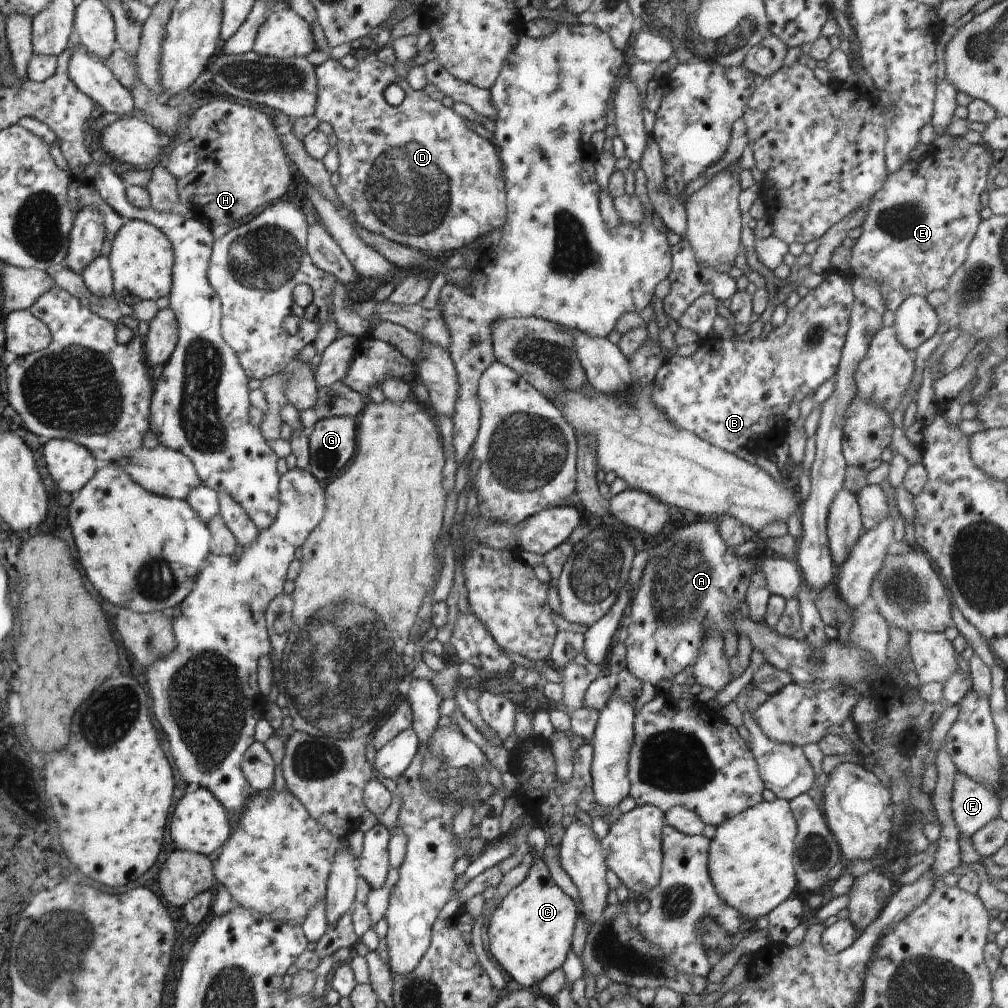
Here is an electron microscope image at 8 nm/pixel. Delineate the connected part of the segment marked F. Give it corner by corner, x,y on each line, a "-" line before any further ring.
956,770
953,776
953,787
951,790
951,813
956,828
962,836
971,837
994,817
998,817
1000,804
1001,799
996,796
994,791
978,784
969,776

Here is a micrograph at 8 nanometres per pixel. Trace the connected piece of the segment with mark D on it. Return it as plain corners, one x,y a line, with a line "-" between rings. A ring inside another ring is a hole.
375,53
361,59
351,70
344,68
340,61
325,55
316,65
315,75
317,76
318,84
317,103
314,115
318,117
318,120
326,121
330,124
338,139
335,149
338,152
339,158
337,171
340,180
339,184
335,186
335,191
340,202
347,208
350,214
353,214
359,225
362,225
371,233
382,235
388,240
410,247
415,251
422,250
422,252
431,252
433,255
440,254
440,252
448,252
448,250
458,250
462,246
466,246
471,241
474,241
477,237
488,236
493,230
502,228
507,213
503,164
500,162
494,145
469,128
469,125
472,123
471,121
458,115
452,107
447,108
444,106
442,101
433,100
423,90
413,90
408,84
407,79
398,78
396,67
383,64
378,60
-
390,84
398,84
405,90
403,102
395,107
388,104
384,99
384,90

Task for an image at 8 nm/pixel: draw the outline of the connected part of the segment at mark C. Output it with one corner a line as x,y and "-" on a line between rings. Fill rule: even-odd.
531,851
533,864
521,884
510,890
490,918
488,927
489,952
497,966
509,974
512,985
516,987
530,988
538,984
548,974
560,969
568,952
572,949
572,936
574,936
574,924
579,917
579,910
574,900
566,895
550,876
548,867
537,852

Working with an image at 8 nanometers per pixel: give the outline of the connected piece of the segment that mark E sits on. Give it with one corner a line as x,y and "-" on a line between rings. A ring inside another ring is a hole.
958,138
954,141
954,145
941,149
939,147
934,148
928,152
928,156
920,158
917,161
906,161
896,172
890,173
882,186
882,188
876,192
871,198
870,206
867,210
866,218
861,227
861,235
854,240
854,245
851,249
851,260
849,261
848,275
852,277
866,277
867,279
874,279
879,282
879,289
882,293
882,298
885,300
885,307
887,310
895,310
900,306
900,303
904,302
904,299
912,295
918,295
926,297
932,290
943,289
945,284
949,283
952,274
960,265
966,260
966,253
969,244
972,242
976,230
981,221
981,204
980,194
986,191
988,186
987,177
988,170
992,165
992,152
986,148
982,143
977,145
971,144
967,139

